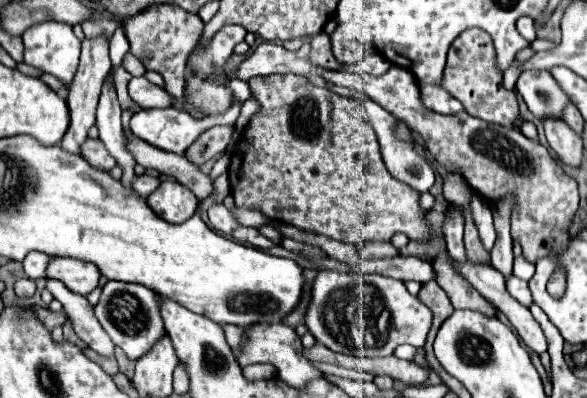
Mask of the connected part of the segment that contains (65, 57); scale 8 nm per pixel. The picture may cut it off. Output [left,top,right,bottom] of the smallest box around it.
[22,20,81,94]

